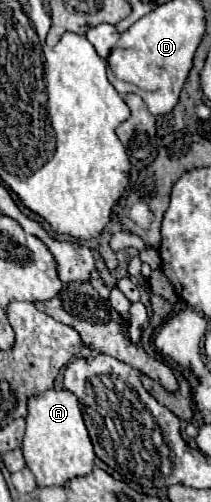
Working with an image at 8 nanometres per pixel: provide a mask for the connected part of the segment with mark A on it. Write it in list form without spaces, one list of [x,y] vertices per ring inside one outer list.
[[[47,390],[29,400],[27,432],[23,438],[23,456],[33,472],[37,486],[63,486],[73,478],[87,476],[95,466],[95,452],[85,428],[79,402],[73,392]]]

